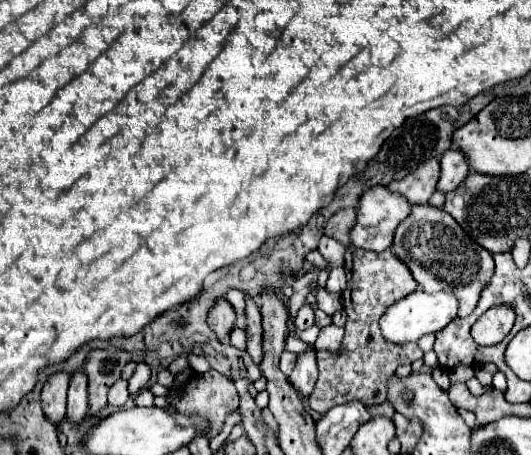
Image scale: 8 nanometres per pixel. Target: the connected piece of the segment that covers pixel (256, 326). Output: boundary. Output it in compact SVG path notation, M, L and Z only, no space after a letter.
M246 299L246 317L248 317L248 355L260 365L260 357L262 357L262 315L260 309L256 305L256 301Z

